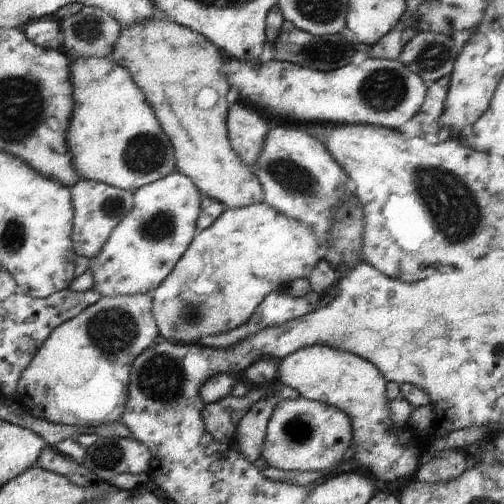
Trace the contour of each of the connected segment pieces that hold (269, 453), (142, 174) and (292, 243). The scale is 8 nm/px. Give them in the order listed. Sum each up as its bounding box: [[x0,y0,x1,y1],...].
[[260,397,352,471],[65,57,175,192],[150,202,322,345]]

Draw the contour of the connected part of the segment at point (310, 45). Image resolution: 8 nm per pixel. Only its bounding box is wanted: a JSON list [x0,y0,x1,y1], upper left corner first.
[273,21,355,71]

